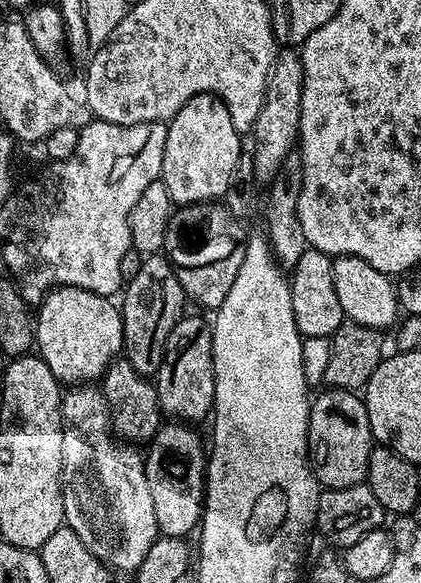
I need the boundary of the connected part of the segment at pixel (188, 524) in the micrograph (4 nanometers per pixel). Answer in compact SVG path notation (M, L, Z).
M173 420L158 427L148 443L149 455L144 455L145 475L147 484L151 488L151 505L155 508L155 520L158 531L164 536L188 539L189 533L198 529L201 521L201 512L205 504L205 475L207 473L207 454L201 451L201 438L196 434L194 427Z

